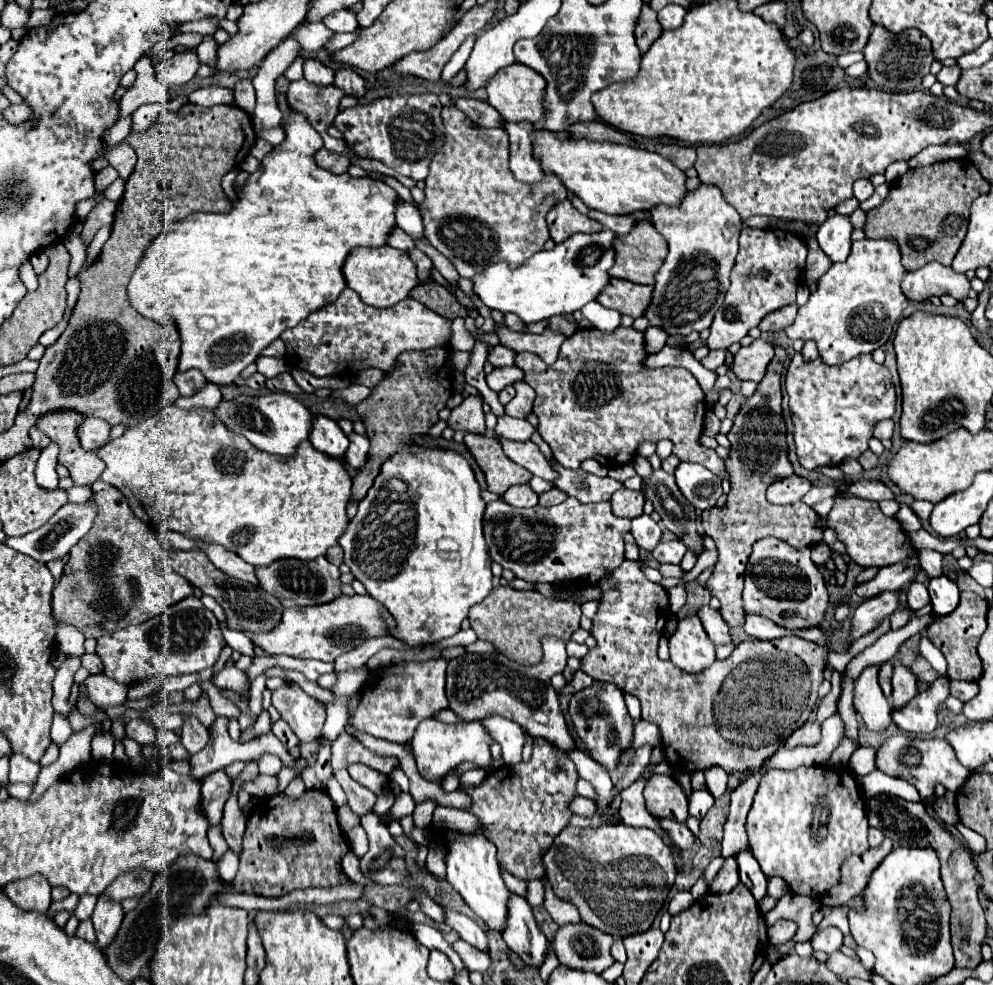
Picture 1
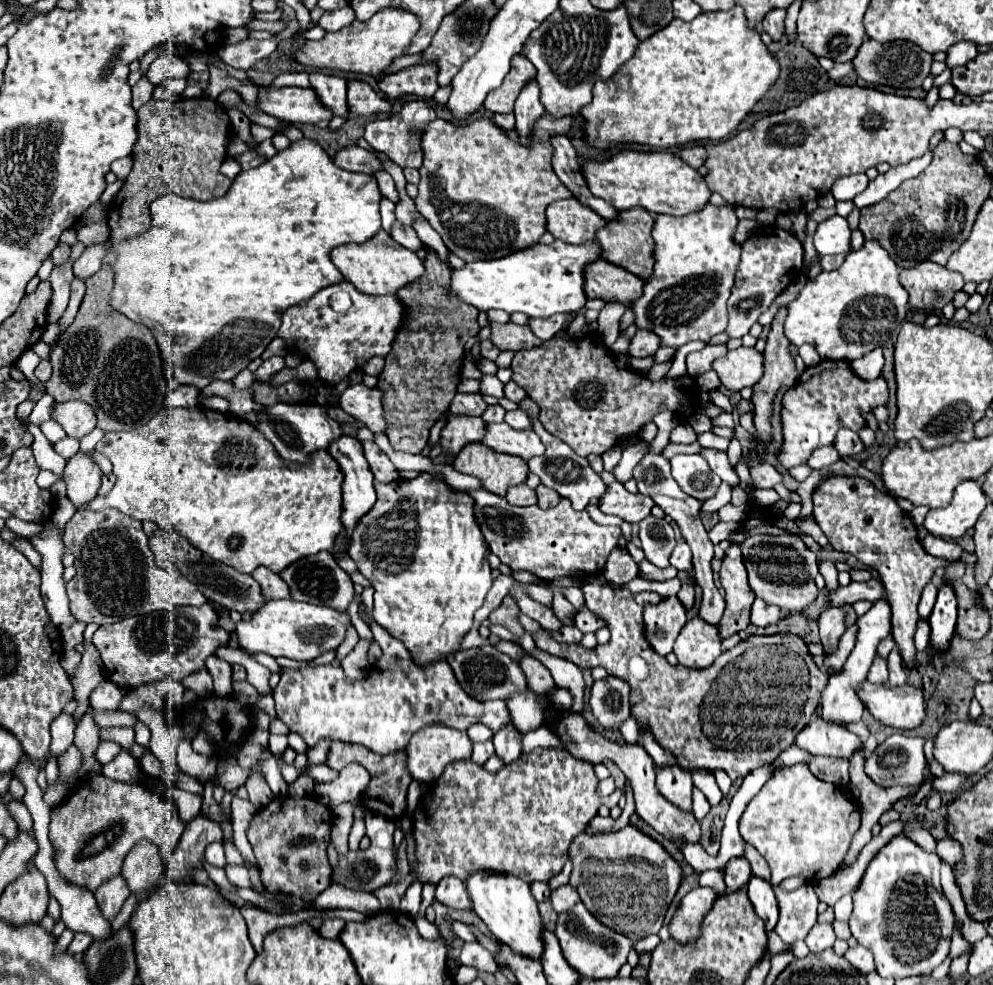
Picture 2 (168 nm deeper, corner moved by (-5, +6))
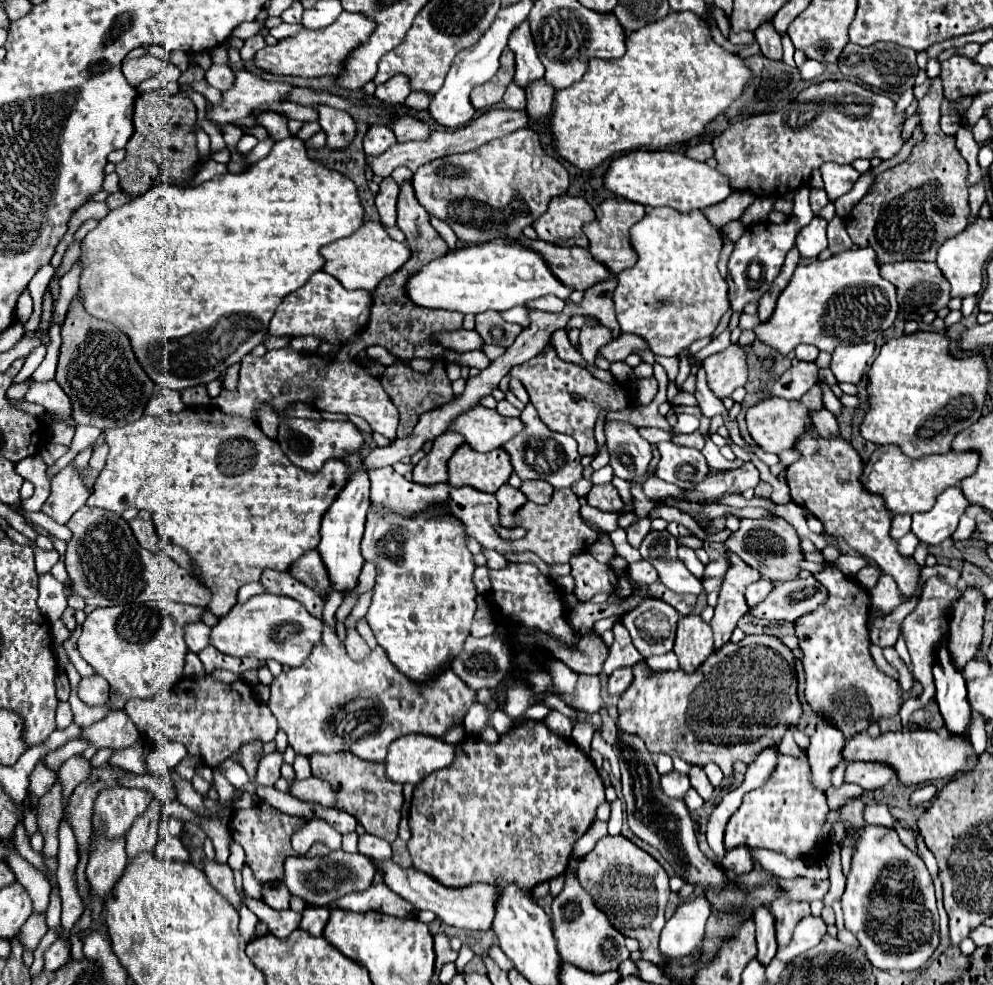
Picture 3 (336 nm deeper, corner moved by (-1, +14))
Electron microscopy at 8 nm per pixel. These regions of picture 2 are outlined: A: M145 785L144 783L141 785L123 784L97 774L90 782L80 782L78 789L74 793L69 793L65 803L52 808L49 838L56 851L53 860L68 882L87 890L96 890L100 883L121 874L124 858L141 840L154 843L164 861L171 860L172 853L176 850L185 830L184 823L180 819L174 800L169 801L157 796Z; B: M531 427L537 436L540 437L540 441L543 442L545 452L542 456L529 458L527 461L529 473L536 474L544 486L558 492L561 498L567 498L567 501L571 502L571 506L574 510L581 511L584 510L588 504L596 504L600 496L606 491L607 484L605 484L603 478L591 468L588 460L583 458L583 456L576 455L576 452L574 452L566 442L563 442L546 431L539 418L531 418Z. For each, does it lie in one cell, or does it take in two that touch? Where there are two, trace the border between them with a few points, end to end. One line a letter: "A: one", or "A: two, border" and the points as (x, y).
A: one
B: one

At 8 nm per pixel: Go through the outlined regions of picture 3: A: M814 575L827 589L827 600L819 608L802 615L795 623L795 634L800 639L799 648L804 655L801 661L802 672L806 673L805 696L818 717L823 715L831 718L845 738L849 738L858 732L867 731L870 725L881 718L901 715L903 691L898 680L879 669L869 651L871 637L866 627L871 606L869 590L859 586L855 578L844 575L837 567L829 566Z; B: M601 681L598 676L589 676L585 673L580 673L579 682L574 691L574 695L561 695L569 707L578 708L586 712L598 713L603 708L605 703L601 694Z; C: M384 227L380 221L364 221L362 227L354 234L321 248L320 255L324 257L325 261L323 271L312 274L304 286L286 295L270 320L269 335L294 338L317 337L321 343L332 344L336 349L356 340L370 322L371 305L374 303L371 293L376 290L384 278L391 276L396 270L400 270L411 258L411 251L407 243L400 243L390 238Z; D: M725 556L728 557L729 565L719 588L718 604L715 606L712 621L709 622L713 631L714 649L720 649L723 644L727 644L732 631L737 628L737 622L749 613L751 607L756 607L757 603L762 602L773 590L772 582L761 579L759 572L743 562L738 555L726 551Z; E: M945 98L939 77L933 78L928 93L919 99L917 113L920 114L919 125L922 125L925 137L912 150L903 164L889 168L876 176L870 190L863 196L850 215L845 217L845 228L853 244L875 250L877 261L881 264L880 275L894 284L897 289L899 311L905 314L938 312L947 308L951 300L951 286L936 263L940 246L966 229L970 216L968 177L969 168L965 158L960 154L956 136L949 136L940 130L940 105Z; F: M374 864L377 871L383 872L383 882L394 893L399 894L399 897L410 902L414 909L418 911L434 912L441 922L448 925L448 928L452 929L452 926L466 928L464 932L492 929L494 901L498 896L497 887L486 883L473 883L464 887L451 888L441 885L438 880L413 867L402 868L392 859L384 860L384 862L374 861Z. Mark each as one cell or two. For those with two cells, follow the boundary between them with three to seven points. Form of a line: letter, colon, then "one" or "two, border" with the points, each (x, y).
A: one
B: one
C: two, border (323, 271), (333, 275), (347, 289), (366, 289), (370, 293)
D: two, border (761, 579), (752, 582), (745, 589), (745, 602), (750, 607)
E: two, border (934, 261), (903, 260), (881, 265)
F: one

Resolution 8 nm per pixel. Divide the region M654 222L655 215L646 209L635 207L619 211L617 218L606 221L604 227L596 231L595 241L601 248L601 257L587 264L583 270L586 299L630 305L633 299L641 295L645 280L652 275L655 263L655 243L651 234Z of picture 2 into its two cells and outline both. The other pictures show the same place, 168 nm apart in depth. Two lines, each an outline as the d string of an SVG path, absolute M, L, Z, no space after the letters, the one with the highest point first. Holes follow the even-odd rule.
M635 207L619 211L617 218L606 221L604 227L596 231L595 241L601 248L601 258L634 274L638 279L648 280L655 263L653 257L655 243L651 234L654 222L655 215L646 209Z
M604 258L586 265L583 270L586 299L623 302L630 305L641 295L645 280L606 262Z

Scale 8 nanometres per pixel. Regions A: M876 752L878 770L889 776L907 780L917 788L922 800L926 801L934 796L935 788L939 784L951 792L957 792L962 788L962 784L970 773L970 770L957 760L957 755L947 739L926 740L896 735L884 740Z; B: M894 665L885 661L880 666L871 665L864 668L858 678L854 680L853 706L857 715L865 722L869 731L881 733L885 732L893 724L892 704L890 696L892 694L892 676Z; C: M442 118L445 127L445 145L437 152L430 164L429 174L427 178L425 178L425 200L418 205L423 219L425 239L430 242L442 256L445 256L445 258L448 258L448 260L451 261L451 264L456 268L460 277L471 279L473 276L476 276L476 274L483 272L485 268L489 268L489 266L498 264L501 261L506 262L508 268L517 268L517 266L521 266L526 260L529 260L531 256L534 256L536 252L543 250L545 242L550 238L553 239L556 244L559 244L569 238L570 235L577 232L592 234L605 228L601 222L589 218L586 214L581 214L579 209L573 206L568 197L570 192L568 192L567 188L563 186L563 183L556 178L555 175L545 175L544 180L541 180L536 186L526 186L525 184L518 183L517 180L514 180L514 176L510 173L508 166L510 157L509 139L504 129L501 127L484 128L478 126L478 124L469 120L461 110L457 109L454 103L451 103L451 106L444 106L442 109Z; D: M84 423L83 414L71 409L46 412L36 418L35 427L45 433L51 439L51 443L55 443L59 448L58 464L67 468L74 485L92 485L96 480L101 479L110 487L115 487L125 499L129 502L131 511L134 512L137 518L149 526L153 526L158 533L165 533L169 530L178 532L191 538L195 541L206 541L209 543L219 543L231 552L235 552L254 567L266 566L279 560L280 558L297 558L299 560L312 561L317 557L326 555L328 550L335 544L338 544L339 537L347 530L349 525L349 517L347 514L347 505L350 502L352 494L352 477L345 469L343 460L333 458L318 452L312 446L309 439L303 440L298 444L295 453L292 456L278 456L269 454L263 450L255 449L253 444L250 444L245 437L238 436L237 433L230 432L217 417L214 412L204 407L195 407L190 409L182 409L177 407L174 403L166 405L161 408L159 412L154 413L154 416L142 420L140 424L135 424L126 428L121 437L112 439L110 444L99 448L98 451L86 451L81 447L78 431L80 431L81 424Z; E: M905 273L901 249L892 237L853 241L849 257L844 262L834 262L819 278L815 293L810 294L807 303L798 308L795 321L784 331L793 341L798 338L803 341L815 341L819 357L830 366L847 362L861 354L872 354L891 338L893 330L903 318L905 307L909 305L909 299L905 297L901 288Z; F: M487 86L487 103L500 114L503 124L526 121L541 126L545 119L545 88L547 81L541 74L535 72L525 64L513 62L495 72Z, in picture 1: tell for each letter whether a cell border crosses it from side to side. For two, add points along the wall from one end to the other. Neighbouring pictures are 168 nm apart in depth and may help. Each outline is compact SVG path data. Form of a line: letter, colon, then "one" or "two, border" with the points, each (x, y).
A: one
B: two, border (880, 666), (877, 672), (877, 681), (882, 692), (889, 699)
C: two, border (567, 196), (559, 201), (545, 216), (550, 237)
D: two, border (96, 451), (105, 464), (100, 473), (100, 478)
E: one
F: one

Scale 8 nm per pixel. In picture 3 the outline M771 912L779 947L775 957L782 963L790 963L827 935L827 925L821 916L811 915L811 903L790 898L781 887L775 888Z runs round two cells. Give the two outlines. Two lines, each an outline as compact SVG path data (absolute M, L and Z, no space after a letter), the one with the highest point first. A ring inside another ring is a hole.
M776 887L771 912L775 919L778 947L784 947L790 943L798 922L811 915L811 903L794 900L788 896L786 890Z
M809 915L798 922L794 929L791 941L784 947L777 949L776 958L782 963L790 963L792 959L799 956L819 942L827 935L827 928L821 916Z

